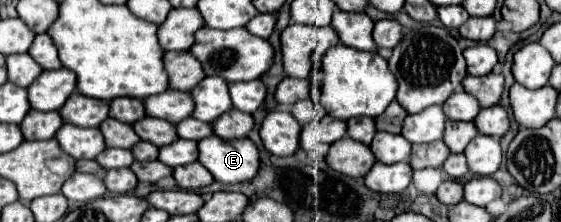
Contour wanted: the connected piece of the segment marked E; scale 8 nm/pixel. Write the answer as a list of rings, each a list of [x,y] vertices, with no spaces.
[[[207,136],[197,142],[197,152],[197,160],[223,184],[247,182],[259,170],[259,150],[249,138],[221,140]]]

